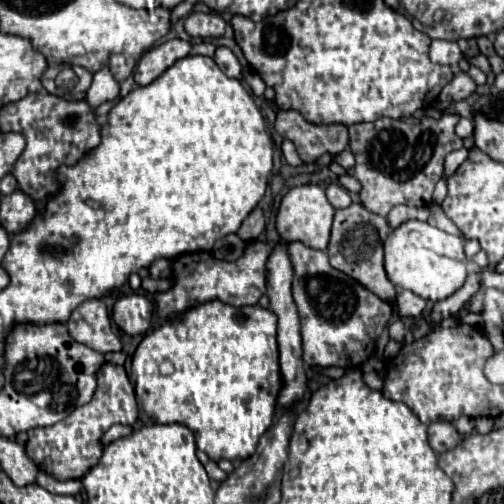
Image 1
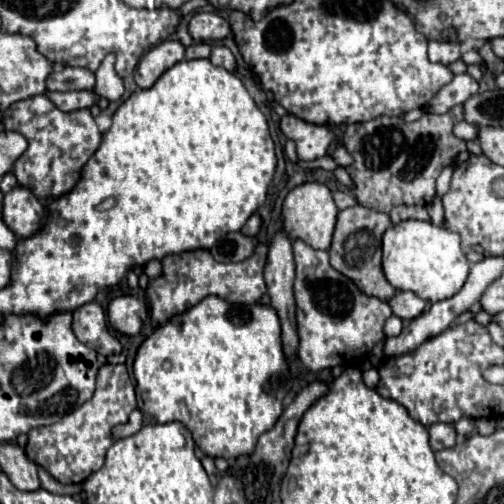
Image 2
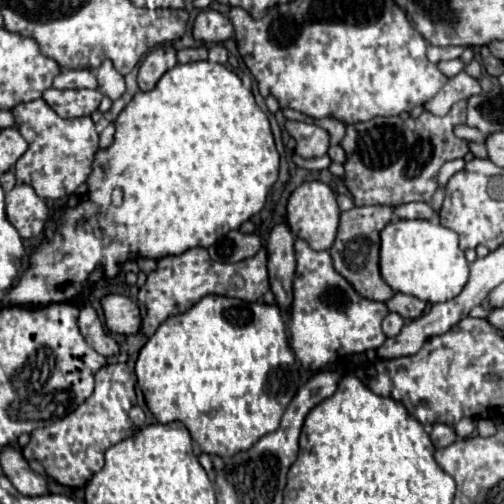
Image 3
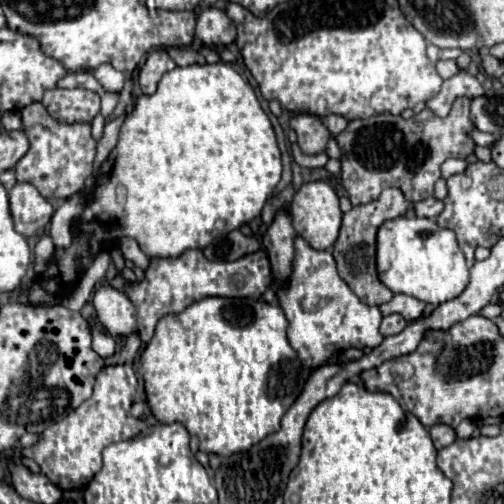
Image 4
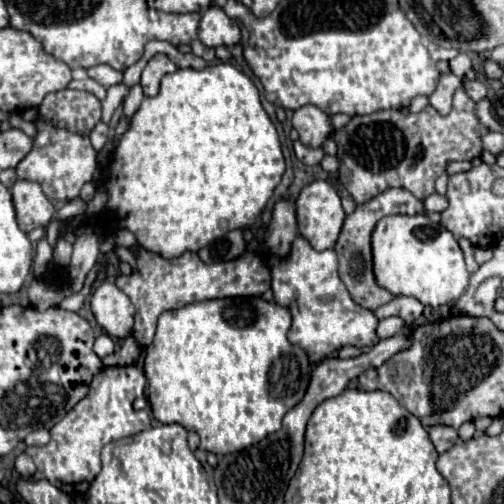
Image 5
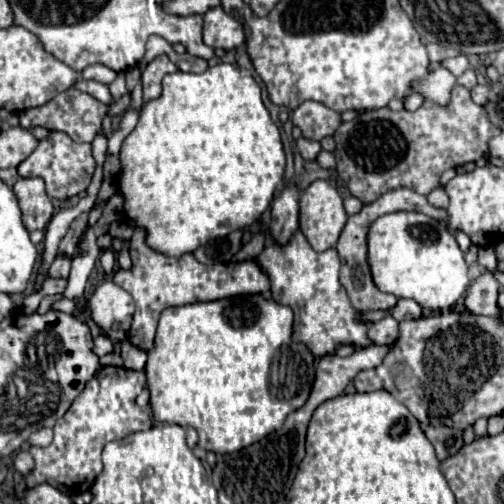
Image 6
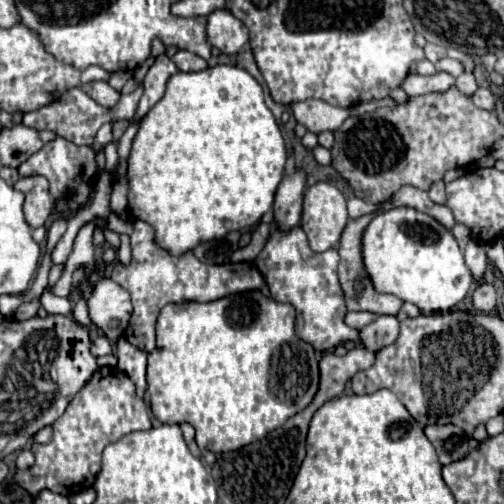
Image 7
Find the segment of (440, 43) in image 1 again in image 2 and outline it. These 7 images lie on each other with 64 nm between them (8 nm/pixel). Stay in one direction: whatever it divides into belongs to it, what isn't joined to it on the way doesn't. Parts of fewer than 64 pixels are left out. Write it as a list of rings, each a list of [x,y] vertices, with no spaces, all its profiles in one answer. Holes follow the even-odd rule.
[[[430,42],[428,44],[428,56],[432,62],[440,62],[440,64],[450,64],[454,60],[458,60],[462,56],[460,44],[452,44],[452,42]]]

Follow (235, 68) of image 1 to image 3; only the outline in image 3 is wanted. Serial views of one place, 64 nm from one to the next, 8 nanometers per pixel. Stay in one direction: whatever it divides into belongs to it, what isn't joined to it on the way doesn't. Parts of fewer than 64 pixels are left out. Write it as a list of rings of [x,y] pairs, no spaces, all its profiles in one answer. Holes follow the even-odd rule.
[[[216,44],[216,46],[210,48],[210,52],[208,52],[208,62],[226,64],[226,60],[228,60],[228,52],[226,52],[226,48],[224,48],[222,44]]]

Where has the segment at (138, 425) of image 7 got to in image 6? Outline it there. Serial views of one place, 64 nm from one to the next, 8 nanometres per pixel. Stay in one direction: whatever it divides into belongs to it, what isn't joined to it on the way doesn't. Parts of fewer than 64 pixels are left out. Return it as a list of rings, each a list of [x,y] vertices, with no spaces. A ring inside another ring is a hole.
[[[114,366],[100,368],[86,384],[84,392],[72,402],[68,412],[56,420],[52,444],[46,448],[30,448],[36,466],[30,474],[24,476],[26,486],[36,488],[40,484],[52,484],[66,494],[76,494],[80,492],[80,484],[86,482],[86,488],[90,490],[92,482],[102,472],[102,448],[112,440],[120,440],[132,432],[148,430],[152,426],[150,410],[136,404],[136,397],[145,384],[144,372],[132,372]]]

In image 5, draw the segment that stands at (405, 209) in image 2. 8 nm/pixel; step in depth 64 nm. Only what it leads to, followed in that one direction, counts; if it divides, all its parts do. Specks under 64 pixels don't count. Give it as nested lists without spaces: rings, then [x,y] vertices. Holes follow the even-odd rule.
[[[434,192],[434,194],[430,194],[426,200],[424,200],[424,206],[426,206],[426,210],[428,212],[444,212],[444,208],[448,208],[448,200],[442,196],[442,194],[438,194],[438,192]]]

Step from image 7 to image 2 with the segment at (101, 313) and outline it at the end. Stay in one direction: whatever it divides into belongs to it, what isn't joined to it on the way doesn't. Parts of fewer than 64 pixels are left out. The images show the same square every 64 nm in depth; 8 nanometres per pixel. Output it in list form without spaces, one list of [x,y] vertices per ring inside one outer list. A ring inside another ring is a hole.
[[[118,296],[108,304],[108,322],[122,334],[134,336],[140,332],[144,318],[142,318],[142,304],[132,296]]]

